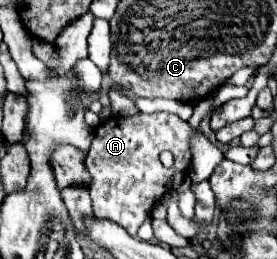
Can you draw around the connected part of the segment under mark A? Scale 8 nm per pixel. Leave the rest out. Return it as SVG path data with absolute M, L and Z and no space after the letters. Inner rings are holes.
M138 112L136 116L130 116L130 118L108 118L108 120L104 120L96 128L96 136L94 136L92 146L88 150L88 156L86 156L86 168L92 174L90 196L92 196L92 204L94 204L94 216L104 218L104 220L112 220L112 222L120 224L122 228L126 228L130 236L136 236L136 232L144 224L144 220L150 218L154 202L160 200L170 190L174 174L176 172L184 172L184 174L188 172L190 160L192 160L188 138L192 136L192 132L194 130L188 126L188 122L184 122L176 114L168 114L168 112L156 112L156 114ZM162 150L170 150L174 154L174 166L172 168L162 166L162 162L160 162Z

